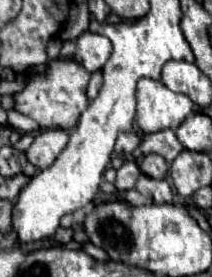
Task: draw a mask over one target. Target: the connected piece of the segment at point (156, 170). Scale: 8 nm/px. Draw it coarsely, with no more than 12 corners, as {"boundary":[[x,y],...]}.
{"boundary":[[147,154],[139,166],[151,178],[167,176],[161,154]]}

